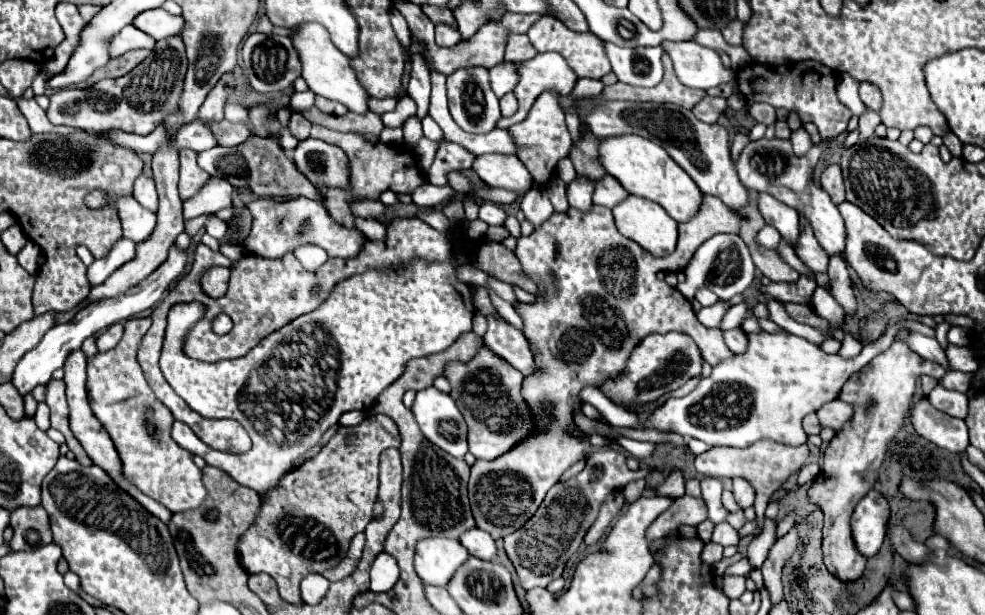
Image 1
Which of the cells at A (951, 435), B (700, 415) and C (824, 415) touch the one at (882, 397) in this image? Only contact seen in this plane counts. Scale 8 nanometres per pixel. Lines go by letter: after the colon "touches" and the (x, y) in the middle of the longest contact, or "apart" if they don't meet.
A: touches (911, 411)
B: touches (861, 368)
C: touches (853, 413)

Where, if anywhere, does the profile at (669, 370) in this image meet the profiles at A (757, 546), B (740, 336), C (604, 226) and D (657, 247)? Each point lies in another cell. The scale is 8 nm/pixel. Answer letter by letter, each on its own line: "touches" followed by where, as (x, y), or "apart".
A: apart
B: apart
C: touches (659, 333)
D: apart

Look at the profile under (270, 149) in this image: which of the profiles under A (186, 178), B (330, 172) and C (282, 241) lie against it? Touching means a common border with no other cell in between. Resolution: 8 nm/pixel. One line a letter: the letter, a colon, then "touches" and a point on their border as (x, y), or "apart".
A: touches (201, 167)
B: touches (304, 175)
C: touches (312, 199)

